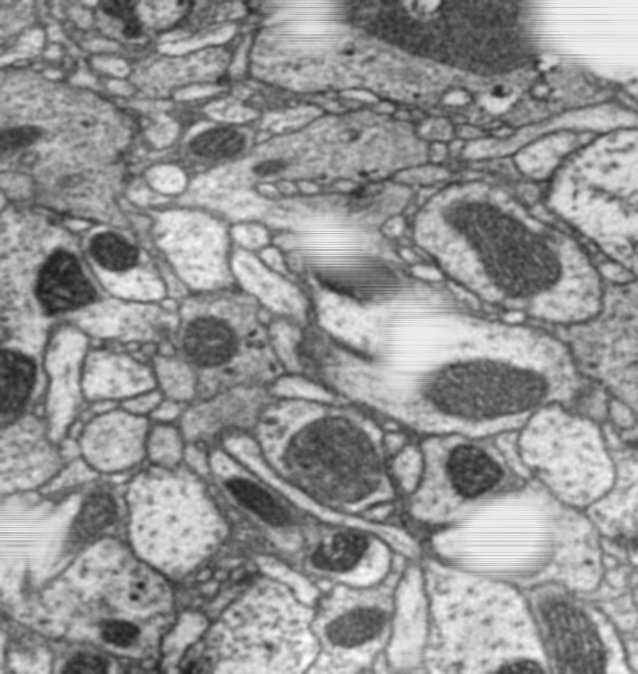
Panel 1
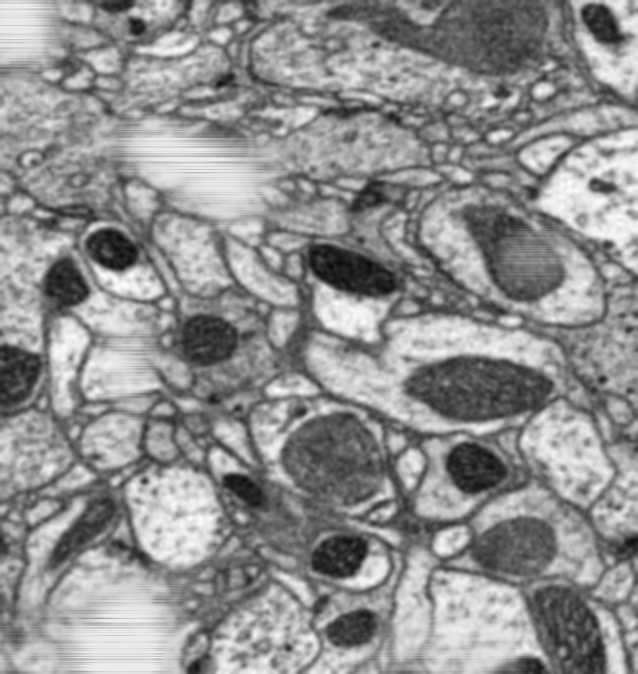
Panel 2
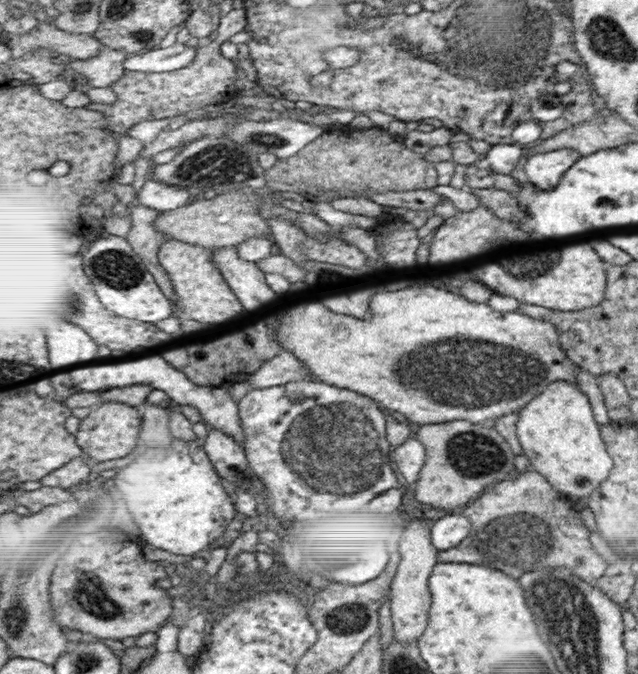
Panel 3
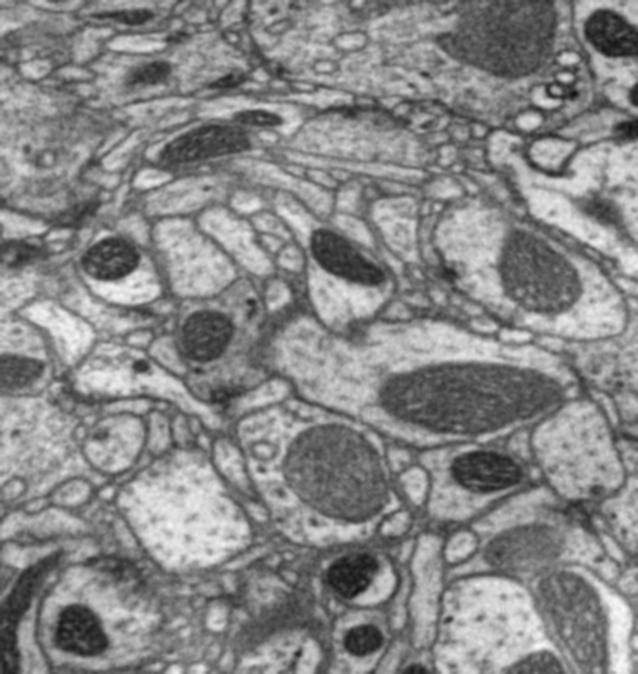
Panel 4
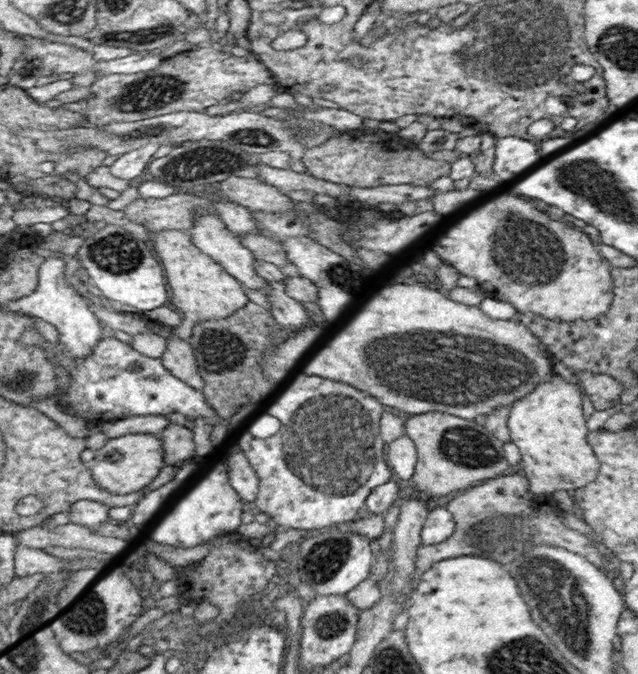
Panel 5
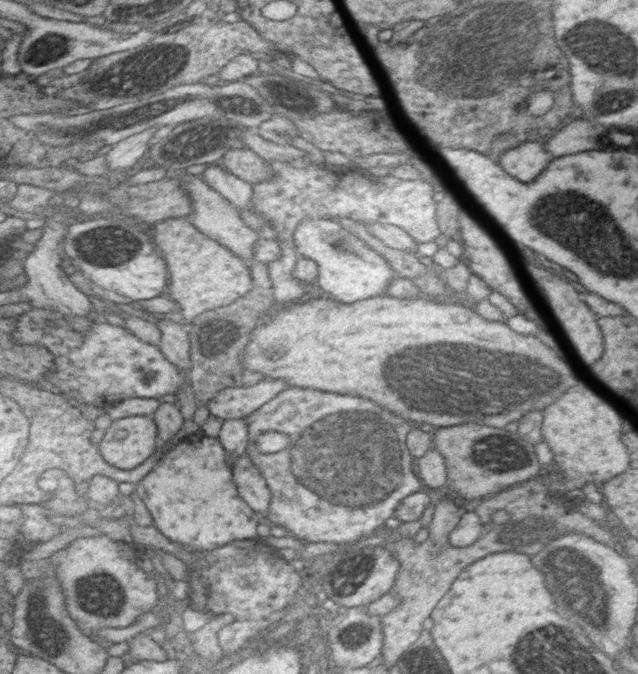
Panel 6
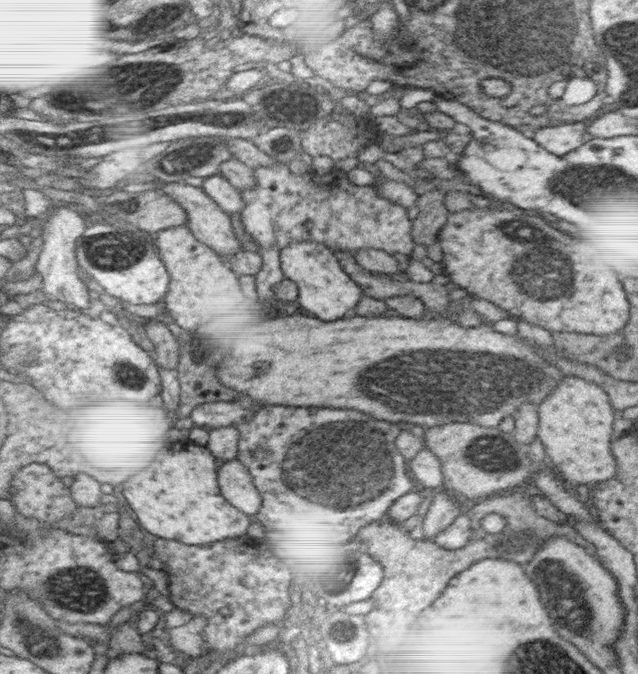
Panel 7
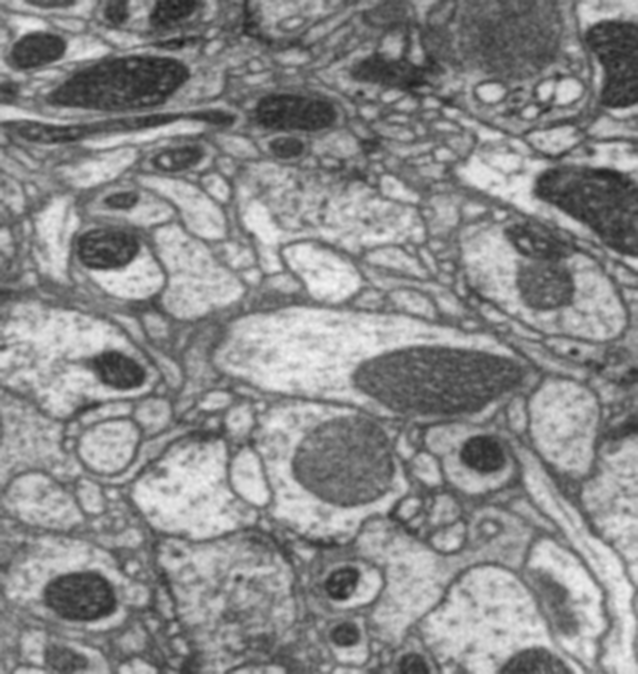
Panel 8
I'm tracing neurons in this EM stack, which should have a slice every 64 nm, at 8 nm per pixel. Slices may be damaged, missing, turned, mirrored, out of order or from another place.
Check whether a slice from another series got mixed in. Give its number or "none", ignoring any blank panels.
none

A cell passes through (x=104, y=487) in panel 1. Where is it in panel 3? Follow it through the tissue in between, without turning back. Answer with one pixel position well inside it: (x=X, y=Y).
(x=27, y=620)

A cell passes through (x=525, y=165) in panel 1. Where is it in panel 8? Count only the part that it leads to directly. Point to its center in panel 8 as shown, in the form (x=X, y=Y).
(x=555, y=140)

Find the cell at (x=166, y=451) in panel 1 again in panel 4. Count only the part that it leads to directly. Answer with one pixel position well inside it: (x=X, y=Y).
(x=161, y=438)

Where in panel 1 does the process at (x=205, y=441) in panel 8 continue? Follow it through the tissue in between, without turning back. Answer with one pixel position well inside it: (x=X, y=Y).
(x=173, y=525)

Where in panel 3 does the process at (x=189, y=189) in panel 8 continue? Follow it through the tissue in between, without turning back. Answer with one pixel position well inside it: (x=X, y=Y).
(x=246, y=281)

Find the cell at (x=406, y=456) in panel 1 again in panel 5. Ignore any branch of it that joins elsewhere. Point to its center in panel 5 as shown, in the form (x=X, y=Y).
(x=401, y=454)

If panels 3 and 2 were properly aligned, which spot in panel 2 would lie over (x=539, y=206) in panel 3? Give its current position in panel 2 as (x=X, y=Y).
(x=534, y=186)

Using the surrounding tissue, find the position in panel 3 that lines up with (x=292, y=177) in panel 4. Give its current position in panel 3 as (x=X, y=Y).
(x=294, y=211)

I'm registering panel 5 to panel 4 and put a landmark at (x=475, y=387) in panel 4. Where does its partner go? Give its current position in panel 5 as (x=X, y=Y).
(x=459, y=359)

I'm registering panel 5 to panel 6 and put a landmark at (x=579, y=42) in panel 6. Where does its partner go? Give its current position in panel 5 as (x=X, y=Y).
(x=612, y=49)

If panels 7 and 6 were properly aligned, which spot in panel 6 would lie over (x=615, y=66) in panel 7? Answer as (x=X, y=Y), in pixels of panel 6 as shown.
(x=579, y=70)

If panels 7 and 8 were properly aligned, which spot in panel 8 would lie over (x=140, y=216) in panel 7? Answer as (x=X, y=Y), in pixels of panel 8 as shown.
(x=135, y=211)

